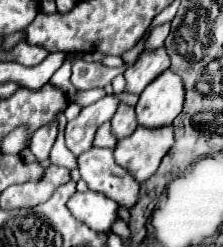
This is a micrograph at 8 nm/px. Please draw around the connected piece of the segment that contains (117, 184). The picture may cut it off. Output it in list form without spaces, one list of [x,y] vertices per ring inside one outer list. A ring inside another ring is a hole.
[[[90,147],[82,155],[78,155],[78,169],[92,191],[104,193],[106,197],[114,199],[120,205],[126,205],[128,209],[136,203],[138,183],[134,183],[128,171],[114,161],[110,149]]]

